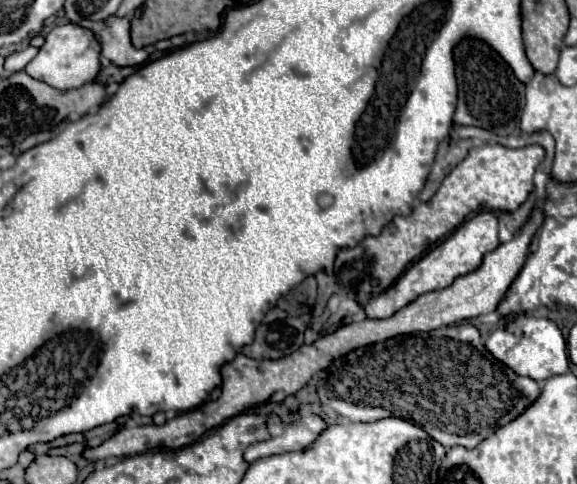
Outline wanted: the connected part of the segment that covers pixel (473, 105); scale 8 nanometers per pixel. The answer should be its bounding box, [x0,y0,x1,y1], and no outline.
[454,39,524,135]

